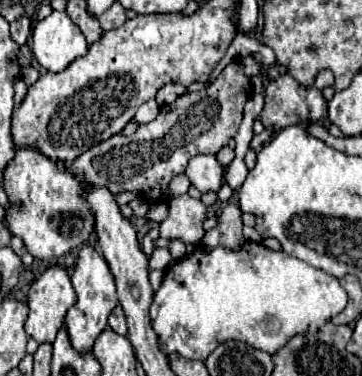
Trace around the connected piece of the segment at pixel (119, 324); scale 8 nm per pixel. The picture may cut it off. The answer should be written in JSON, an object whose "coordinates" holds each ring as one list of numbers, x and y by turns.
{"coordinates":[[117,305,111,315,109,315,109,327,113,331,117,331,119,335,127,335,127,323,125,323,125,313,121,309,121,305]]}

